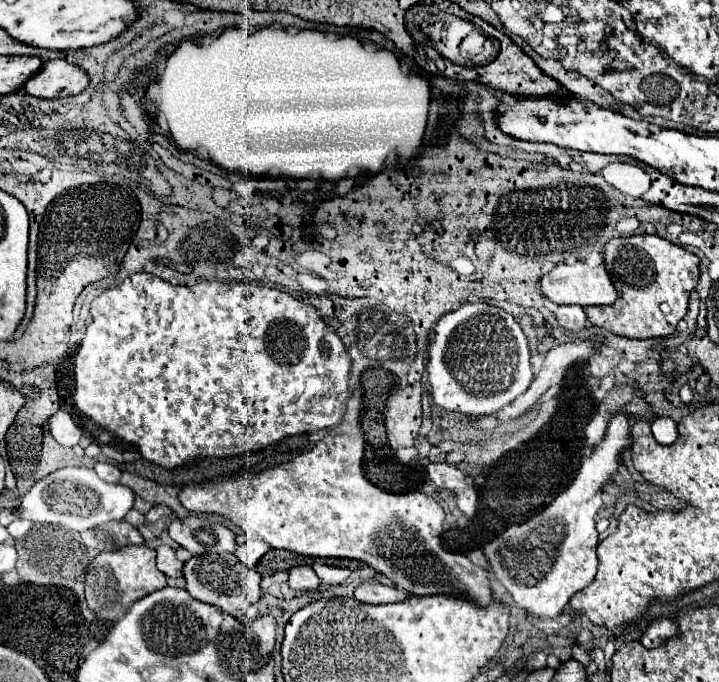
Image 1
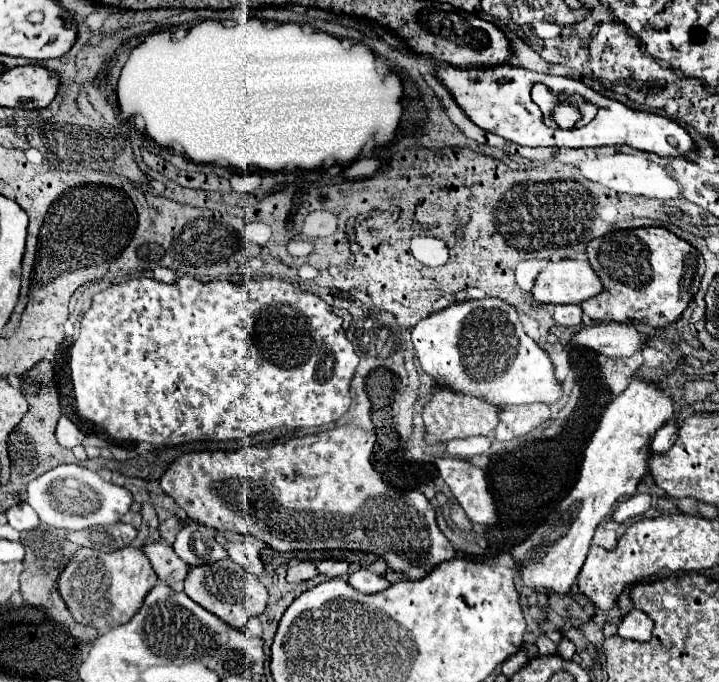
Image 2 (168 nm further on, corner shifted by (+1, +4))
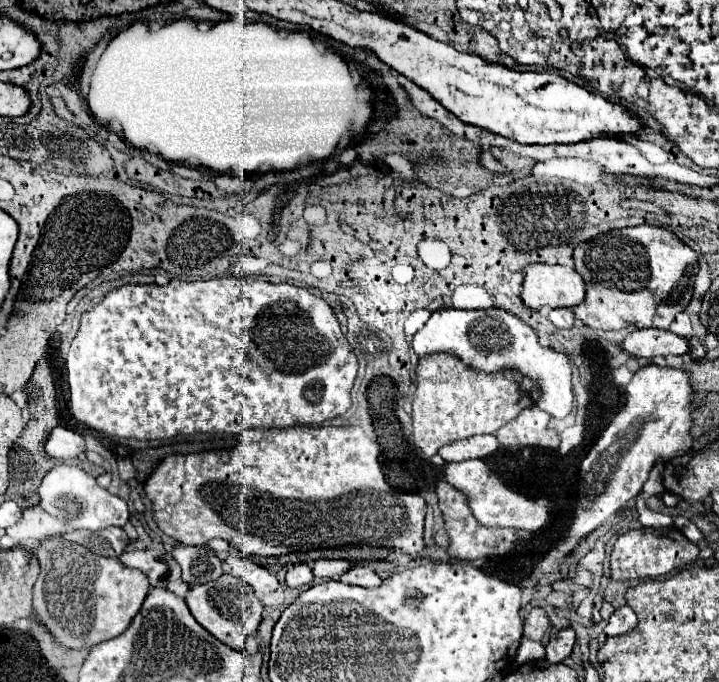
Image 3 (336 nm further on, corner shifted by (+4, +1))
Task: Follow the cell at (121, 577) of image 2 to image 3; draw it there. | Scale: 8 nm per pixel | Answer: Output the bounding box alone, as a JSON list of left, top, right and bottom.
[32,539,148,649]

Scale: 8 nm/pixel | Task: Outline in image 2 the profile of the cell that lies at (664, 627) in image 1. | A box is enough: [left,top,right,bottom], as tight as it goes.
[619,610,653,642]

